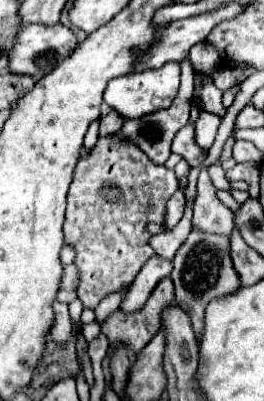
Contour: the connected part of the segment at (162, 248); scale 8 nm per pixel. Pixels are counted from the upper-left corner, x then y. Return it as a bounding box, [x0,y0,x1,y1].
[152,204,192,260]

